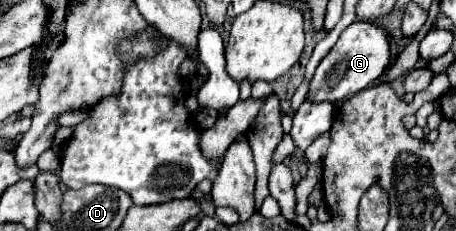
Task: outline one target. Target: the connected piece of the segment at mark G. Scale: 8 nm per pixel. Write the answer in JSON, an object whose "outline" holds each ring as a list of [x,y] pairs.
{"outline":[[[355,21],[351,23],[335,43],[335,47],[323,57],[319,67],[315,69],[311,87],[309,87],[309,101],[341,101],[347,99],[365,87],[369,87],[375,79],[379,79],[389,69],[389,49],[391,49],[391,33],[389,29],[369,23],[369,21]]]}

